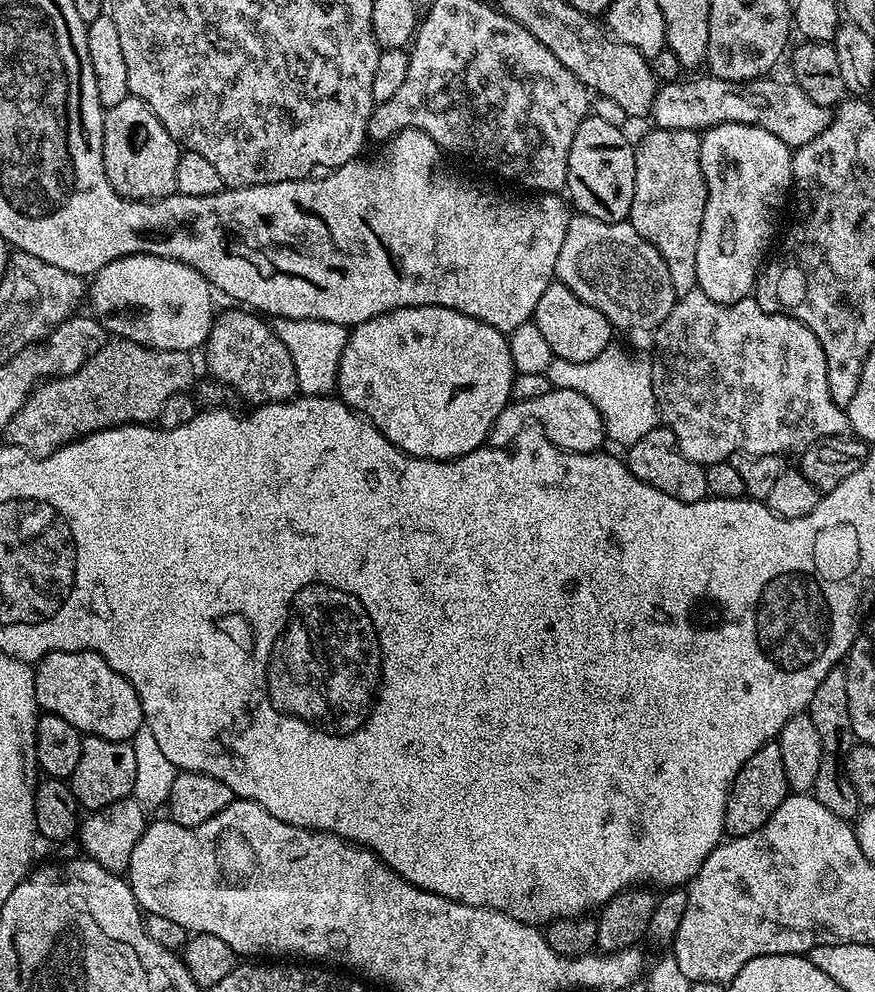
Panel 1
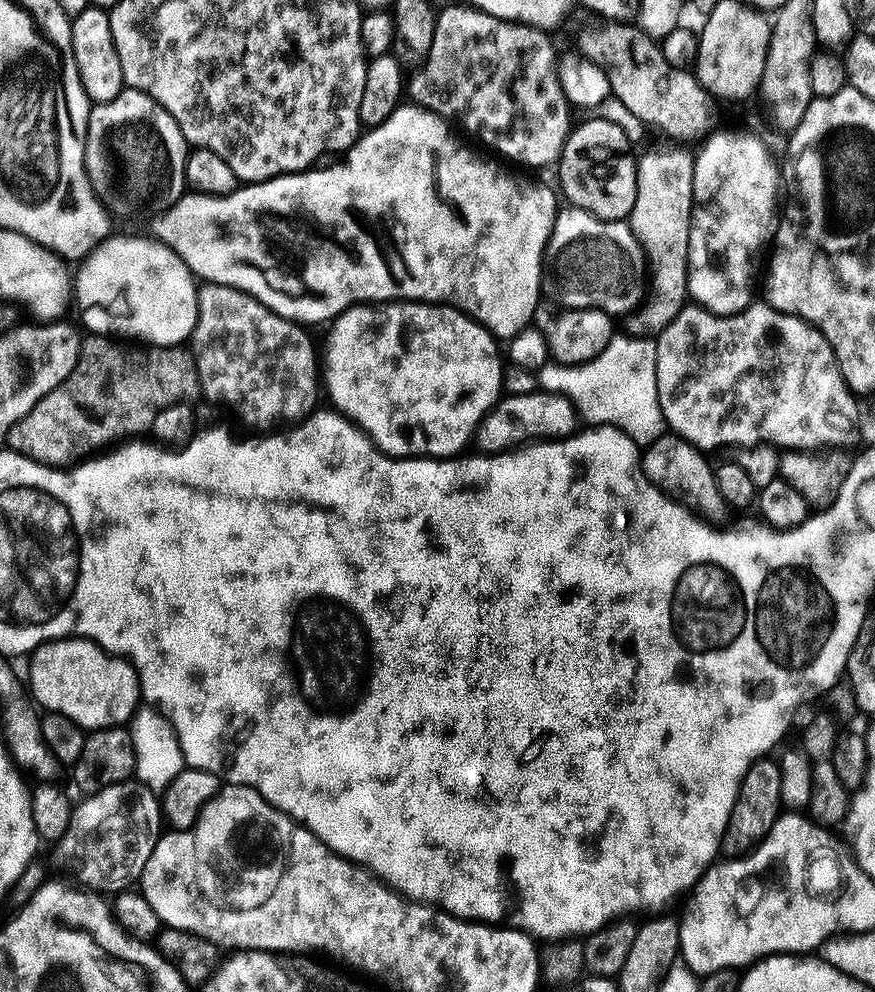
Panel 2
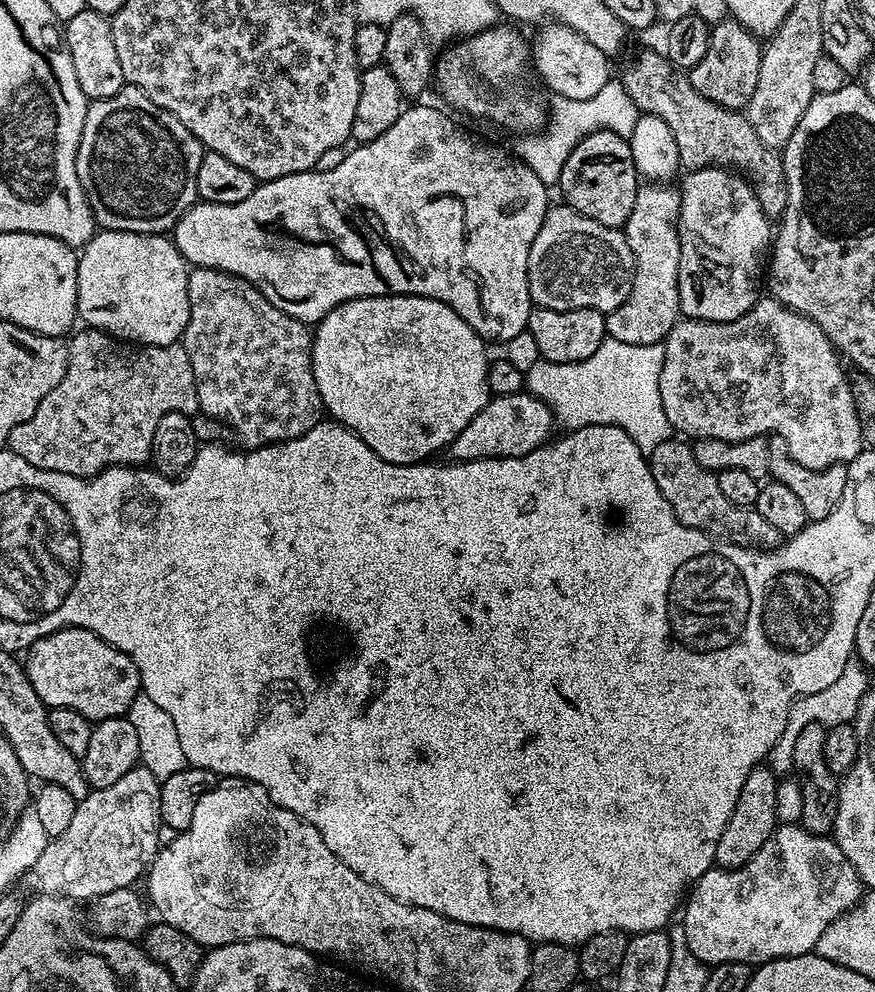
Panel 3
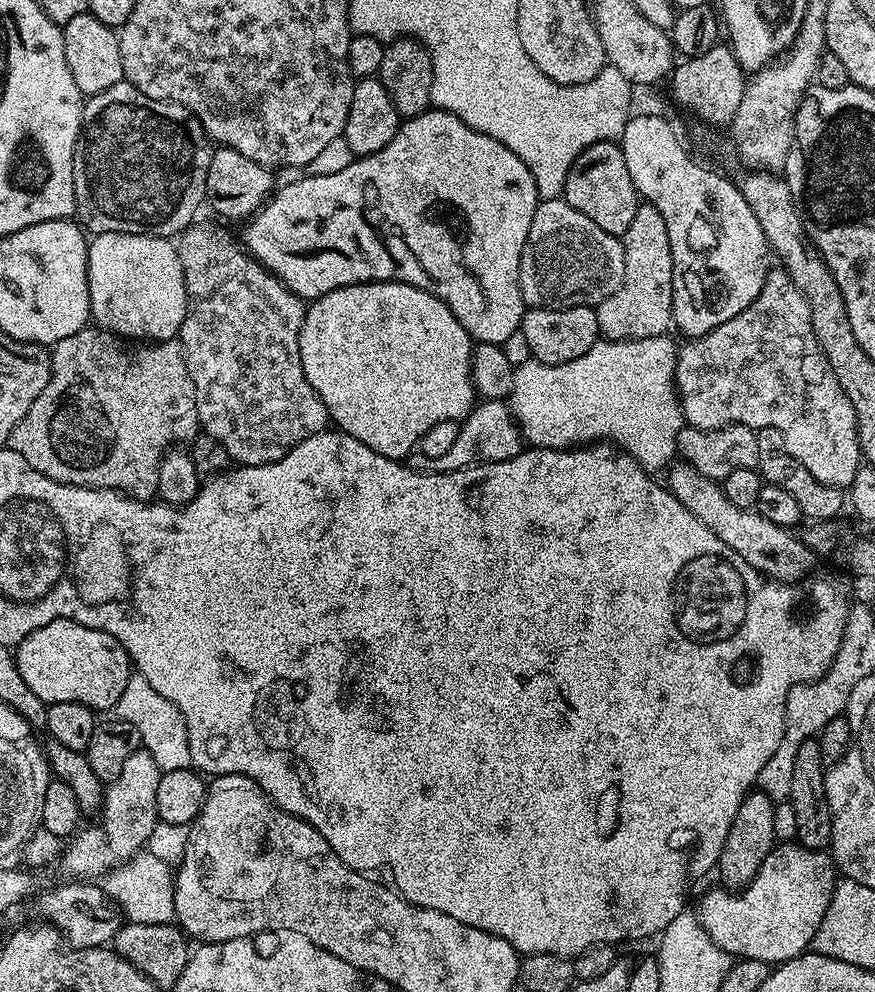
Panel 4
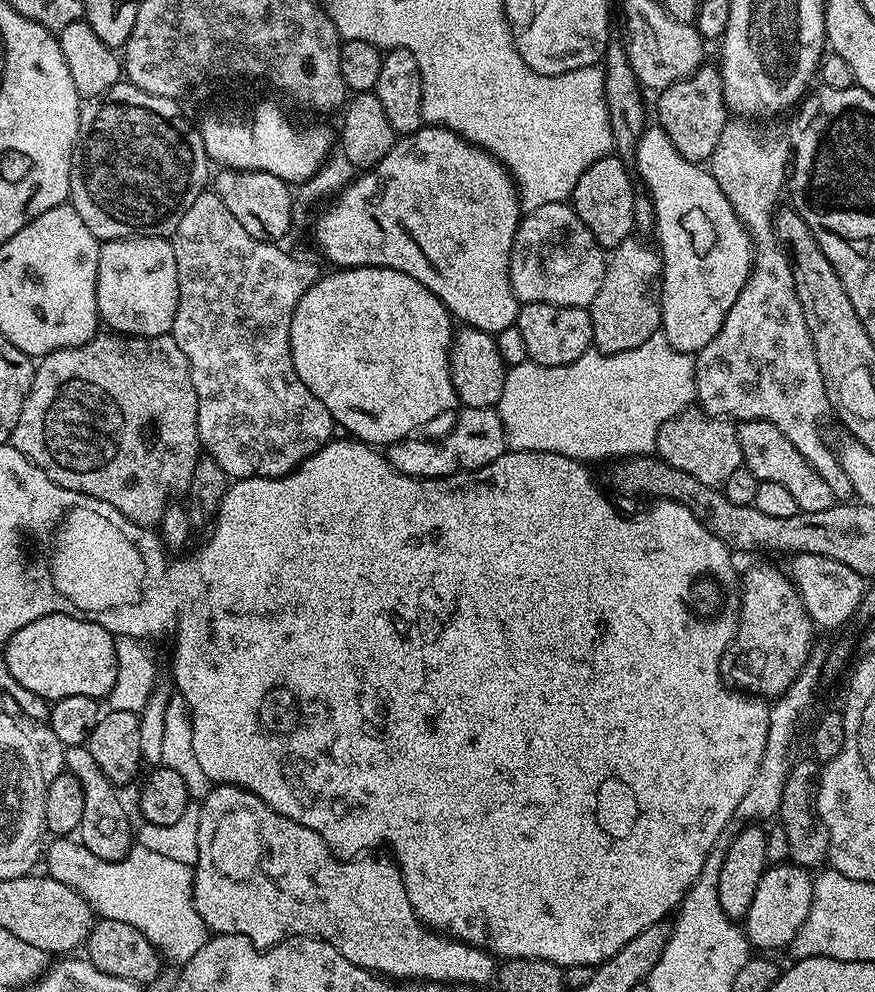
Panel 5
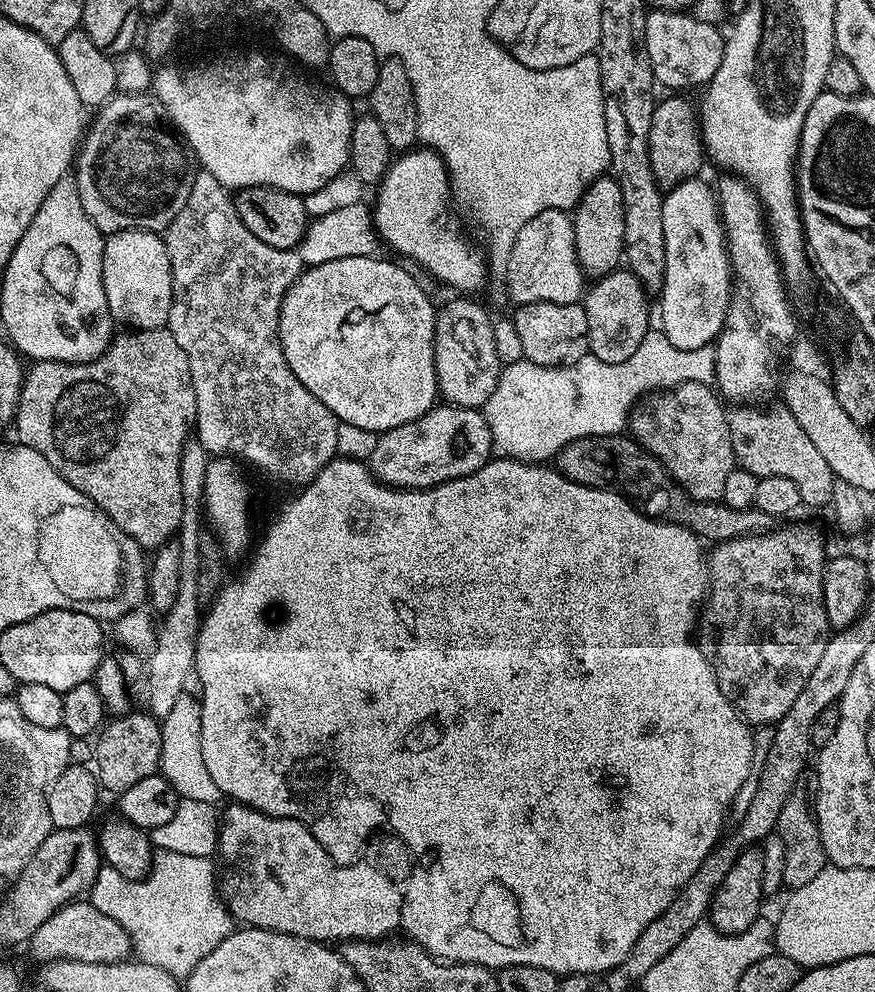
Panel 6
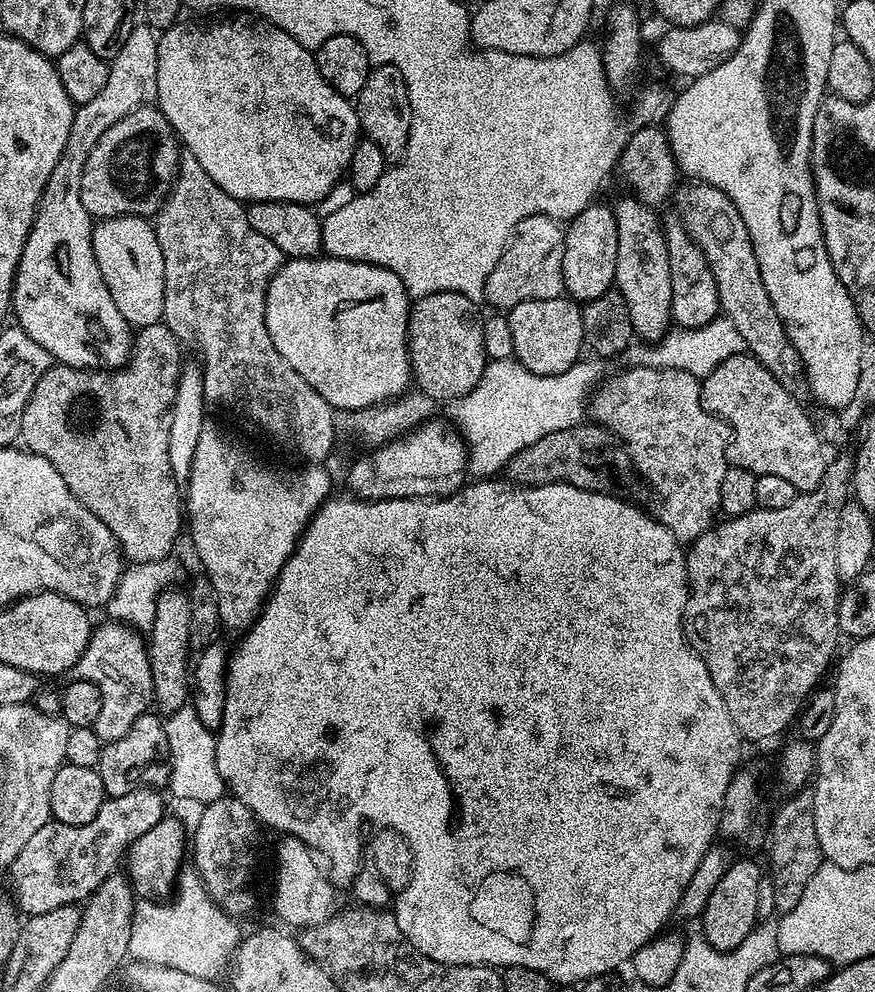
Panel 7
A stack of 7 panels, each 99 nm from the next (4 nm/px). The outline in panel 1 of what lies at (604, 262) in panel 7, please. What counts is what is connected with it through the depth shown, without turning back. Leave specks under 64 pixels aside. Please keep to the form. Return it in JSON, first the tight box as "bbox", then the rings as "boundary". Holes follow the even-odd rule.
{"bbox":[566,114,636,224],"boundary":[[[595,114],[585,116],[578,126],[578,134],[574,134],[574,142],[570,146],[570,162],[568,163],[568,183],[566,185],[570,204],[581,216],[598,218],[607,224],[623,224],[632,215],[634,202],[634,174],[636,173],[636,149],[633,141],[628,141],[628,132],[618,126],[610,126]]]}

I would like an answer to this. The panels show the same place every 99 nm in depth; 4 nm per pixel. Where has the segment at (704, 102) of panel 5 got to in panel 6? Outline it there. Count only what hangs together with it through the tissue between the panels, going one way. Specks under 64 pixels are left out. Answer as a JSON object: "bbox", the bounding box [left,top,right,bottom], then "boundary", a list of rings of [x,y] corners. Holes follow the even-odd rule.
{"bbox":[648,94,706,190],"boundary":[[[668,94],[665,100],[657,103],[650,122],[648,157],[657,184],[667,190],[683,180],[691,180],[703,164],[706,164],[704,142],[700,135],[698,108],[691,104],[684,94]]]}

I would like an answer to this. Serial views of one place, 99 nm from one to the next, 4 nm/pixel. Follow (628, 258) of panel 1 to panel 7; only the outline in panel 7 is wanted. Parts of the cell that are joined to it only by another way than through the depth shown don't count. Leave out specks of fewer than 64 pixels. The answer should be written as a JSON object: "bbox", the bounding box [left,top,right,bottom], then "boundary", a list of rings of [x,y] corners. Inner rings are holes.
{"bbox":[484,216,565,310],"boundary":[[[531,216],[516,224],[516,233],[509,239],[508,248],[498,258],[498,266],[490,270],[490,278],[484,283],[484,300],[492,303],[496,310],[507,310],[518,306],[518,302],[531,300],[559,300],[565,295],[564,267],[562,266],[562,250],[564,249],[564,233],[561,221],[551,220],[548,216]]]}

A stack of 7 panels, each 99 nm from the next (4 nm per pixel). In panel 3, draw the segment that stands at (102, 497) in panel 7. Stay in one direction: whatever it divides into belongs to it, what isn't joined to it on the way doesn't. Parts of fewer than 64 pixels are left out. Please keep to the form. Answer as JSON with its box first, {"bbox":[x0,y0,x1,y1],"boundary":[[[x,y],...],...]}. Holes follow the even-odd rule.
{"bbox":[7,327,200,478],"boundary":[[[85,327],[83,331],[80,333],[77,331],[67,341],[68,365],[66,366],[66,374],[62,374],[62,382],[58,382],[58,386],[54,386],[54,390],[50,390],[50,394],[46,394],[46,398],[42,398],[42,402],[38,402],[38,410],[34,410],[34,414],[30,414],[30,418],[26,422],[22,422],[18,426],[14,426],[14,430],[10,430],[7,451],[18,454],[18,458],[26,458],[26,462],[30,462],[30,466],[38,466],[42,470],[85,478],[98,476],[108,468],[147,465],[152,454],[154,430],[157,429],[162,416],[171,412],[180,412],[188,417],[193,417],[200,411],[200,403],[196,393],[196,379],[194,378],[194,370],[190,366],[190,354],[186,354],[183,343],[180,342],[167,344],[166,346],[154,346],[153,344],[141,346],[117,340],[116,337],[110,336],[106,332],[100,332],[97,328]]]}

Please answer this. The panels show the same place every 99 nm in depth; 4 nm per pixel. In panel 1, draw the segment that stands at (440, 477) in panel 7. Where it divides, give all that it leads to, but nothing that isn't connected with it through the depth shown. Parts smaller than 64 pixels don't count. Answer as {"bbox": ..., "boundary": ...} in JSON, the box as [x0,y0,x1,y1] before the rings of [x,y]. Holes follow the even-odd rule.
{"bbox":[486,388,605,452],"boundary":[[[553,388],[551,392],[542,394],[542,398],[517,400],[510,402],[494,418],[494,426],[490,430],[486,441],[487,447],[506,448],[514,444],[518,434],[529,426],[543,430],[546,438],[554,442],[554,446],[565,448],[567,452],[598,452],[605,447],[604,423],[602,414],[598,414],[598,406],[586,398],[586,394],[578,394],[578,390]]]}

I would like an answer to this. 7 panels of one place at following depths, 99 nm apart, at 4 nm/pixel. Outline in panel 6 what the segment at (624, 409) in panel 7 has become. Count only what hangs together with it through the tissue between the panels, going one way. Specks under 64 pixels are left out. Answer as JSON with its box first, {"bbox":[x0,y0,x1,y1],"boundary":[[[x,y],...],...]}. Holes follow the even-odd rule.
{"bbox":[630,382,737,501],"boundary":[[[686,382],[671,390],[661,390],[651,397],[648,408],[637,407],[630,416],[630,432],[640,444],[685,488],[695,500],[722,501],[722,489],[732,468],[737,467],[732,449],[732,432],[728,428],[729,413],[721,397],[707,384]]]}

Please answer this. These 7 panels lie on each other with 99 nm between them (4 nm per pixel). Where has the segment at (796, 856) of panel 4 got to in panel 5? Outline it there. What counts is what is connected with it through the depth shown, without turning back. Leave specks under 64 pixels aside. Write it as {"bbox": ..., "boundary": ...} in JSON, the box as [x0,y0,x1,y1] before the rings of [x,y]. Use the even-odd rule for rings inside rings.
{"bbox":[742,862,813,950],"boundary":[[[791,862],[773,864],[765,868],[762,874],[762,882],[758,882],[758,890],[754,890],[754,902],[750,902],[748,915],[742,921],[742,927],[747,935],[748,943],[756,950],[768,950],[764,948],[787,949],[792,939],[798,934],[802,922],[806,922],[806,914],[810,914],[810,902],[812,901],[813,873],[807,868],[799,868]]]}

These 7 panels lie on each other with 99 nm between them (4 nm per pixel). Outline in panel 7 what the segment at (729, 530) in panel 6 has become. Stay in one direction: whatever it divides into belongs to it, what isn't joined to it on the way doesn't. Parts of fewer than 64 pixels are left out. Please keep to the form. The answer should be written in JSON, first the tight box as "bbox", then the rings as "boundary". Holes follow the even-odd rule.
{"bbox":[506,422,638,492],"boundary":[[[581,422],[566,430],[554,430],[554,434],[538,438],[538,442],[526,446],[526,450],[518,450],[507,464],[506,476],[511,483],[530,488],[543,484],[569,484],[591,492],[616,490],[619,484],[628,488],[638,480],[628,451],[616,434],[595,422]]]}

